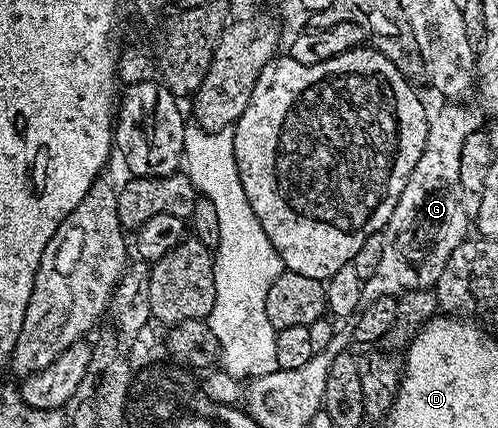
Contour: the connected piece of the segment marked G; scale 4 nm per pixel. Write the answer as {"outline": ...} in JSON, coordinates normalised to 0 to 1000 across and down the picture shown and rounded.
{"outline":[[[914,238],[892,241],[882,264],[863,273],[853,322],[853,350],[845,350],[845,369],[837,369],[837,388],[829,388],[829,407],[821,407],[821,425],[813,425],[813,444],[805,444],[805,463],[797,463],[797,481],[769,535],[773,584],[765,584],[765,621],[757,621],[757,640],[749,650],[727,657],[731,703],[759,692],[803,694],[813,682],[871,675],[878,650],[886,650],[886,631],[894,631],[894,612],[902,612],[902,593],[926,575],[926,565],[942,551],[942,507],[930,486],[930,437],[926,435],[926,341],[934,341],[934,322],[942,313],[964,306],[966,290],[938,252]]]}

